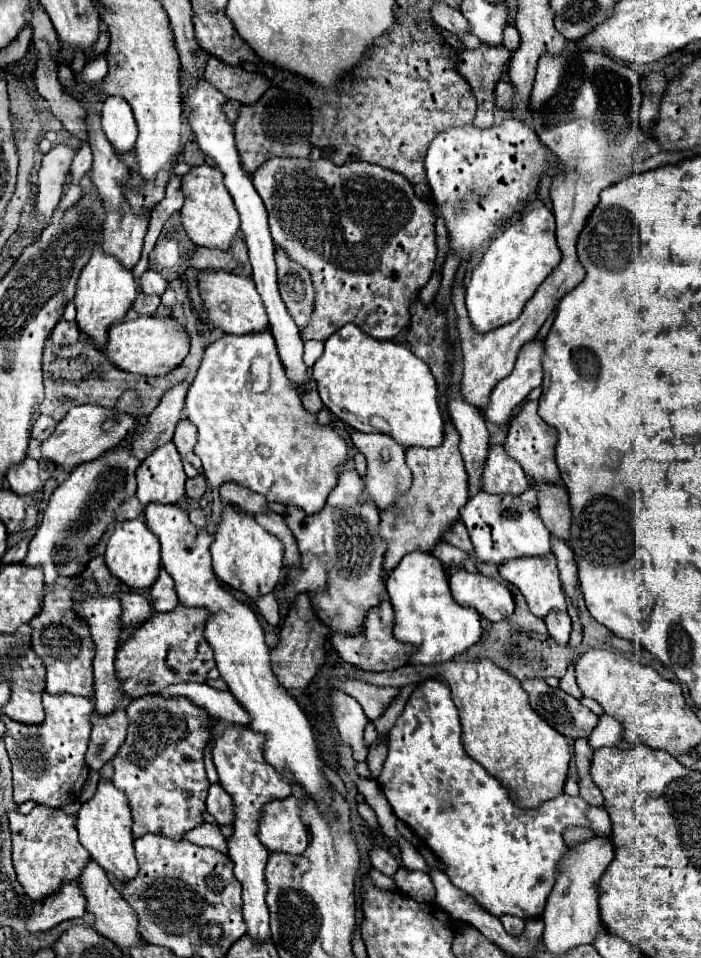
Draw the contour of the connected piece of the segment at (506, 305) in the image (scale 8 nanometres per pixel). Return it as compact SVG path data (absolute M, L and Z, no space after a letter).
M545 207L525 211L517 221L511 221L485 249L481 261L471 269L465 287L465 305L475 331L491 331L515 321L537 287L561 261L561 251L555 243L555 219Z

